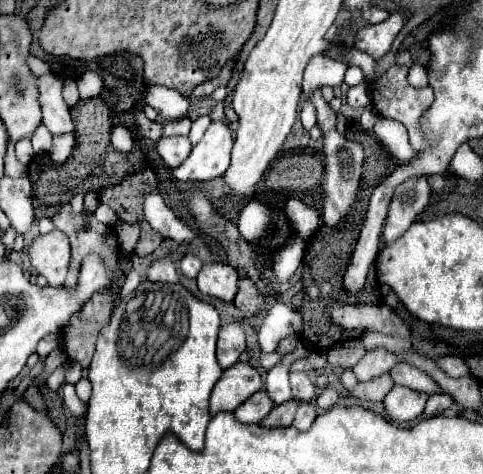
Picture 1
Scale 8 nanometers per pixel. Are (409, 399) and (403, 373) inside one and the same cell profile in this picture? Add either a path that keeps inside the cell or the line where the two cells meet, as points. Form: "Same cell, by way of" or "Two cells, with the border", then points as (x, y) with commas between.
Two cells, with the border (395, 385), (407, 386), (412, 390), (425, 392), (431, 395)

